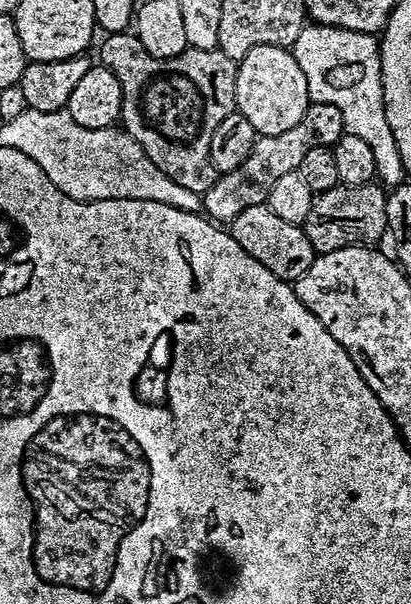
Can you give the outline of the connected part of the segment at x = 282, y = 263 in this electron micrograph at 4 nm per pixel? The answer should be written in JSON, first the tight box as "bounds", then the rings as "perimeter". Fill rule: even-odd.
{"bounds":[229,203,317,279],"perimeter":[[[266,203],[249,205],[249,209],[237,213],[229,230],[233,241],[237,241],[237,245],[241,245],[241,249],[245,249],[249,257],[253,257],[253,261],[261,261],[261,265],[265,265],[265,269],[269,269],[269,273],[273,273],[273,277],[278,279],[300,279],[309,265],[313,265],[317,254],[302,226],[277,217],[277,213],[273,213],[273,209],[269,209]]]}

